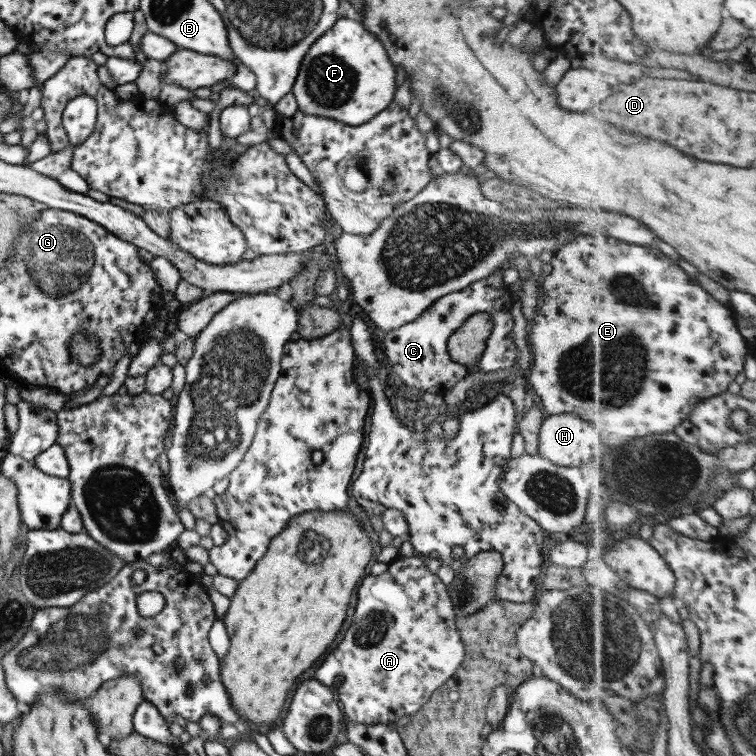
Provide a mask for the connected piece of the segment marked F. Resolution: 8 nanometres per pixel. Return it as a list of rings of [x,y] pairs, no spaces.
[[[352,15],[338,18],[303,55],[291,89],[299,112],[359,126],[392,102],[395,67],[381,42],[355,20]]]

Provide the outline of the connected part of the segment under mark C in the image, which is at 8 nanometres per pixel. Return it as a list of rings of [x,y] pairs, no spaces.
[[[499,269],[486,278],[473,282],[465,290],[437,298],[419,315],[419,318],[395,330],[385,332],[383,353],[391,365],[390,374],[395,381],[409,388],[442,396],[455,382],[467,376],[471,368],[451,360],[446,350],[446,343],[451,333],[476,312],[489,314],[493,321],[493,328],[475,370],[491,372],[491,370],[504,369],[515,364],[517,351],[513,343],[513,334],[511,334],[514,322],[511,309],[515,300],[511,298],[507,287],[502,282],[501,271]]]

